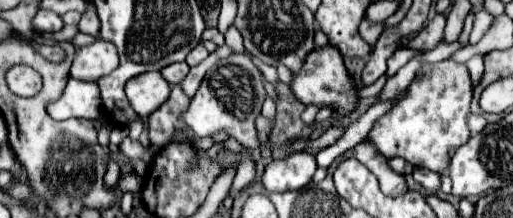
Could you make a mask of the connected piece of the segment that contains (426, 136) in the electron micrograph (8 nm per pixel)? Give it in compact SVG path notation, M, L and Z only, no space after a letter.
M441 61L425 63L415 81L409 85L409 93L387 115L383 115L371 129L369 137L377 149L387 157L403 157L415 167L433 171L445 171L449 147L457 149L469 139L467 115L471 103L471 79L463 63Z

